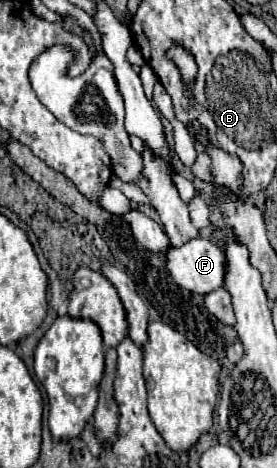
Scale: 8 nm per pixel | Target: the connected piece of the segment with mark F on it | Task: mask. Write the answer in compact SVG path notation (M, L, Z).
M195 238L189 240L185 246L181 248L169 248L165 252L165 264L167 264L167 272L171 274L171 278L185 290L193 292L193 294L209 294L217 288L223 286L225 280L225 252L219 248L219 244L215 244L213 240L205 240L205 238Z

